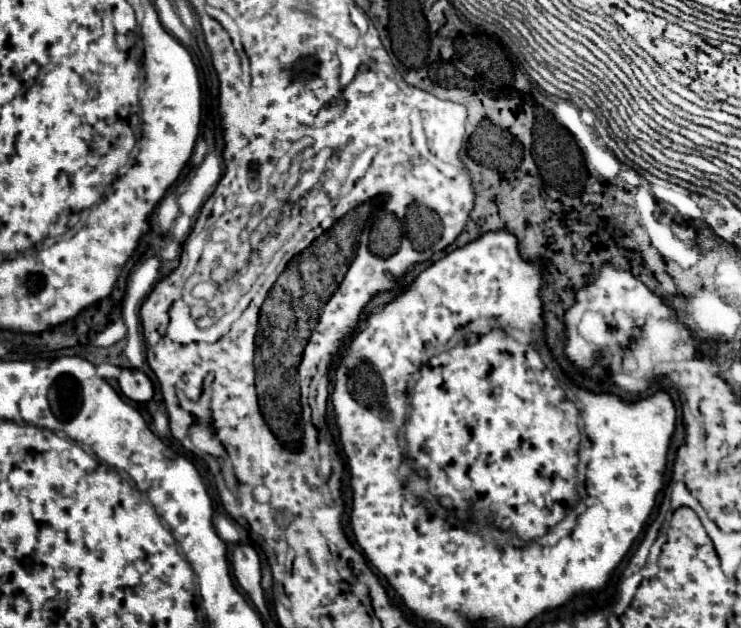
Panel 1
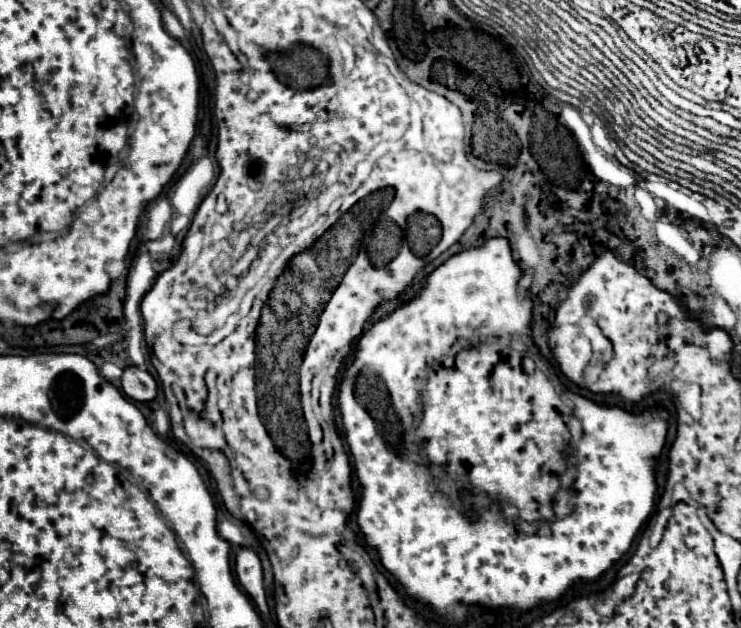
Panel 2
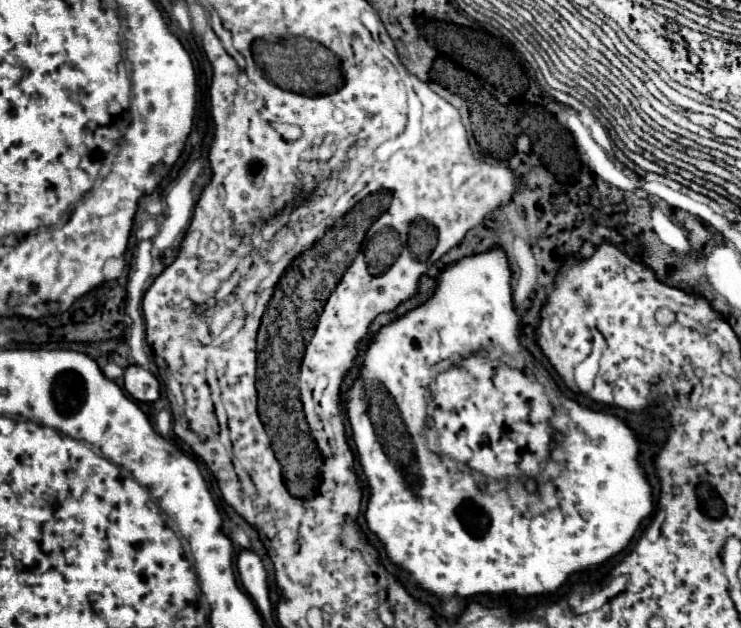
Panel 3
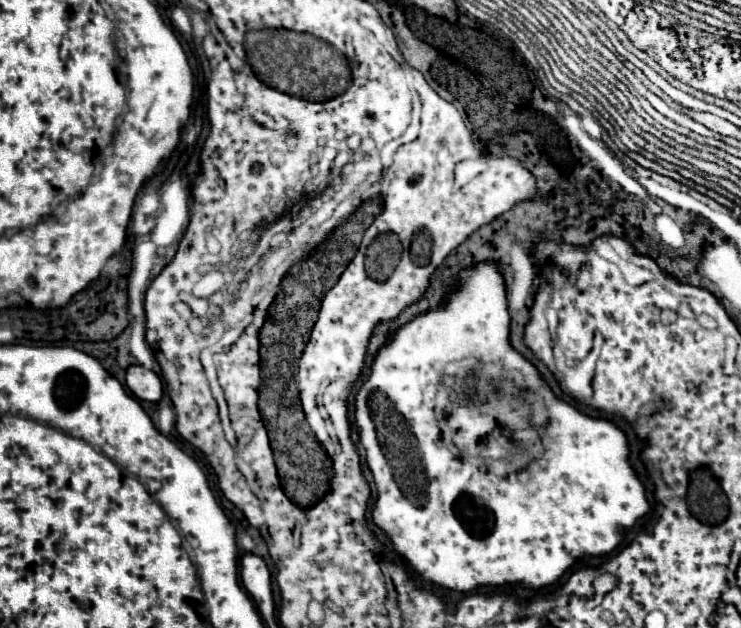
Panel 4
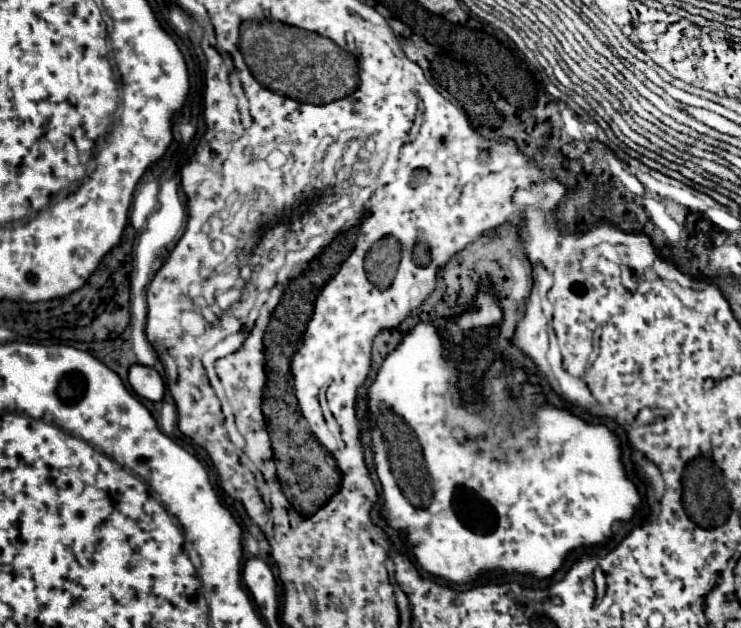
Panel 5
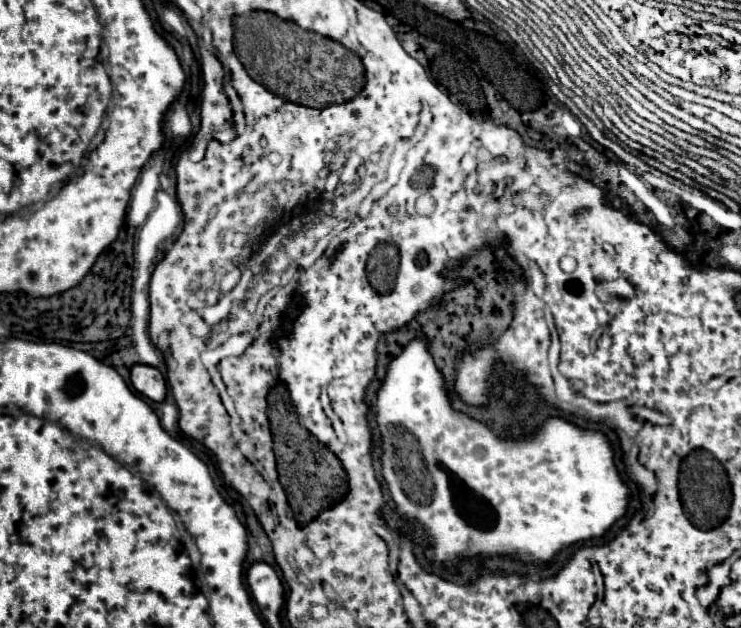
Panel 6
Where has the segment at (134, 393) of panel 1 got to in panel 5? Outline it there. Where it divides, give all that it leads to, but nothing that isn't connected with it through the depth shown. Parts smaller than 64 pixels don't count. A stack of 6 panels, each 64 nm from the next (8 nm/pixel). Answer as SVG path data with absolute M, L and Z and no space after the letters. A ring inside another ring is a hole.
M134 364L130 368L128 382L130 382L132 390L138 396L146 398L146 400L158 402L164 396L164 380L154 368L148 368L148 366L142 366L142 364Z

